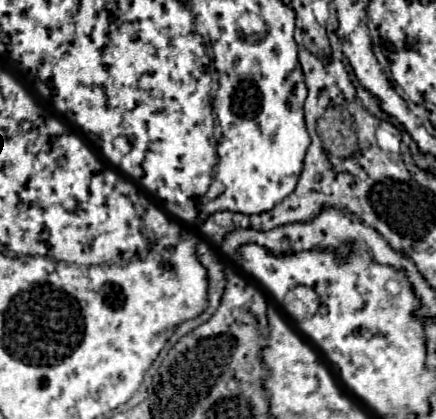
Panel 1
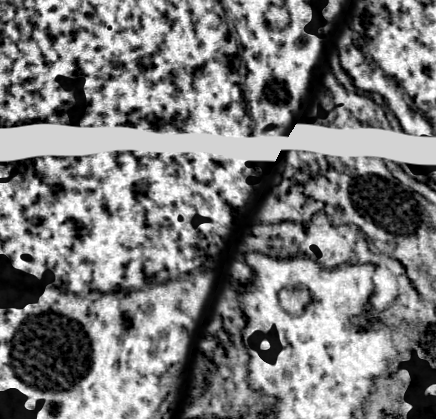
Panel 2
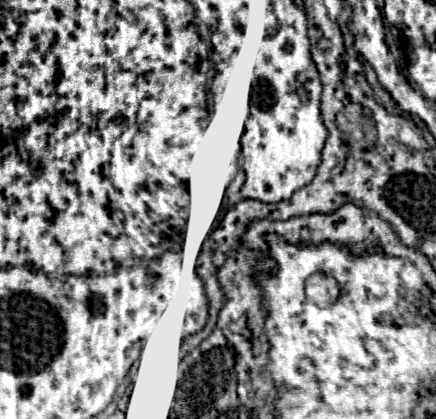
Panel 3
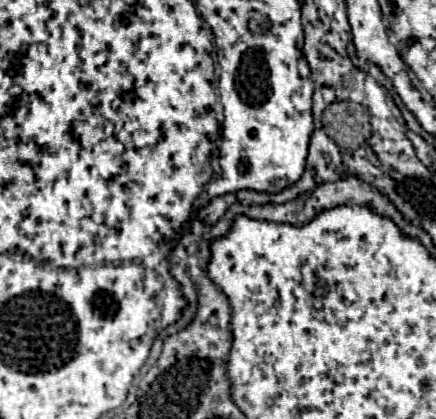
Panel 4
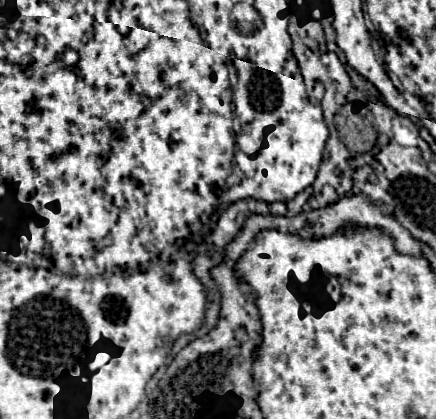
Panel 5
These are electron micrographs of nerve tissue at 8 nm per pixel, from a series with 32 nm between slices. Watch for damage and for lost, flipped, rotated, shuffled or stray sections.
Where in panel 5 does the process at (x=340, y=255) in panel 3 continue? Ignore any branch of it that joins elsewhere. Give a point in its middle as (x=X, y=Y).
(x=339, y=385)

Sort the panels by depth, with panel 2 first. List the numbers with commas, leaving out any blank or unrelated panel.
2, 3, 1, 5, 4

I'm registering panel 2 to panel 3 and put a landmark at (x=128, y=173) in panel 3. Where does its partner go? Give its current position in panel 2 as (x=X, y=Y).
(x=170, y=188)

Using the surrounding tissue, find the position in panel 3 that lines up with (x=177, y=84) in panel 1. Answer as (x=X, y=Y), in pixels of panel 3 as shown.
(x=172, y=71)

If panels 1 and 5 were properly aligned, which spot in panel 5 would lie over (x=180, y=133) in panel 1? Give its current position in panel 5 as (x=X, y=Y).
(x=202, y=123)

